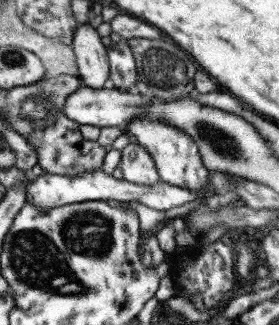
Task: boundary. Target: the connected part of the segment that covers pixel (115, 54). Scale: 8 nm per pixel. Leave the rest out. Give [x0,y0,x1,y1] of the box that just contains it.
[108,40,138,92]

